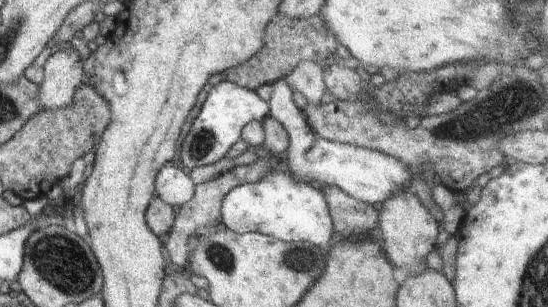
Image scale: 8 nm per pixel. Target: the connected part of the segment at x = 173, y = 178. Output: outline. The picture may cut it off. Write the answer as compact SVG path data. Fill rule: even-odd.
M171 161L166 162L166 165L162 166L154 178L155 194L175 209L194 196L194 182L186 173L180 168L176 168Z

